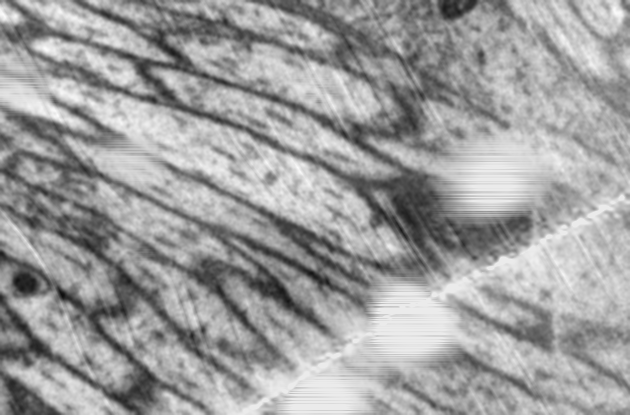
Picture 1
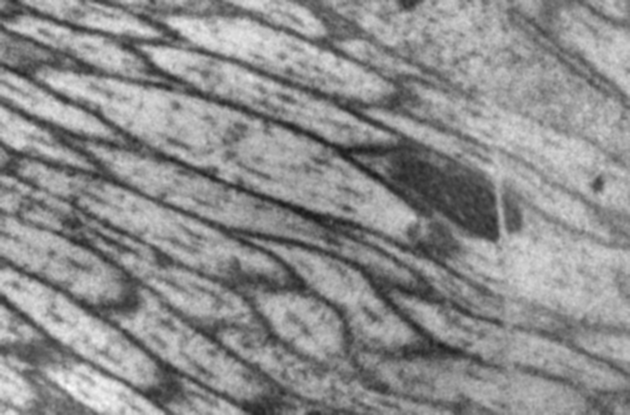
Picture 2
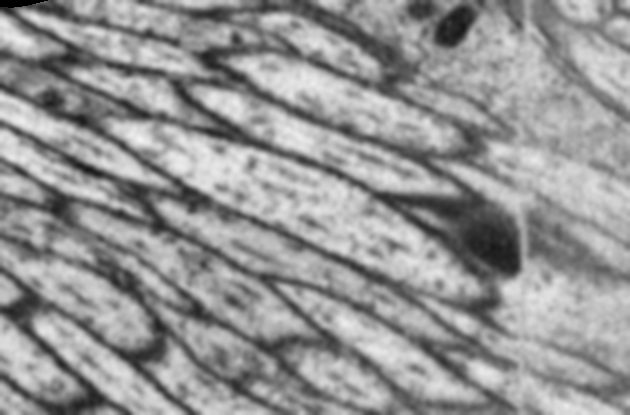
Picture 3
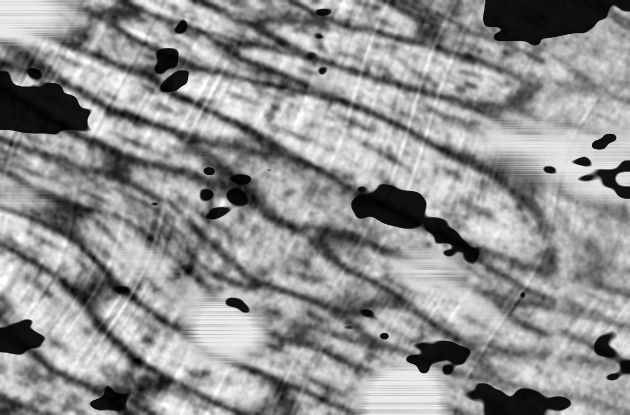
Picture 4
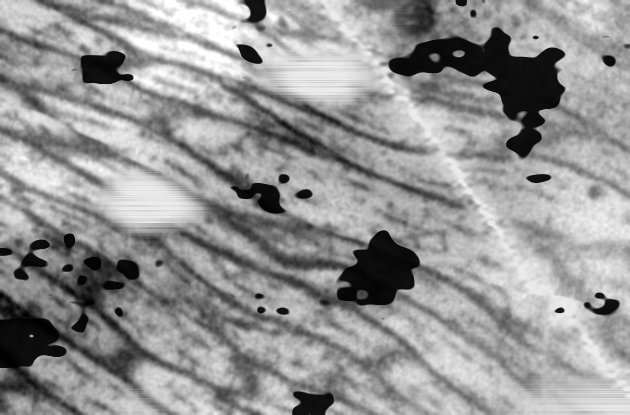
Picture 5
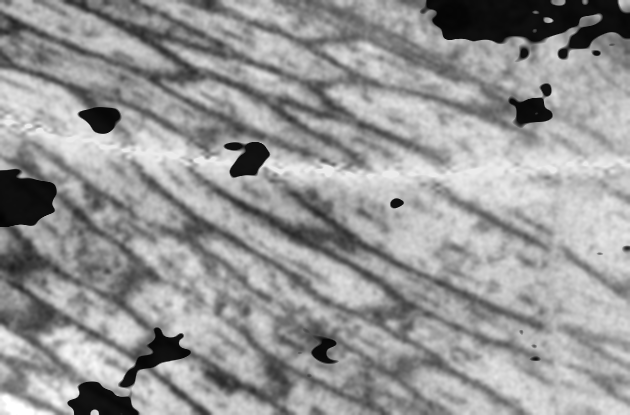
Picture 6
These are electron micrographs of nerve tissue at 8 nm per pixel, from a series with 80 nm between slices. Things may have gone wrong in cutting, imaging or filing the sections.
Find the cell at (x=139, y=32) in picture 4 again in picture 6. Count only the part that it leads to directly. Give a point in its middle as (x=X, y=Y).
(x=252, y=114)

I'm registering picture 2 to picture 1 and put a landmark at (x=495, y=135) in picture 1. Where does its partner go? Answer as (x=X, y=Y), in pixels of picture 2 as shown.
(x=452, y=103)

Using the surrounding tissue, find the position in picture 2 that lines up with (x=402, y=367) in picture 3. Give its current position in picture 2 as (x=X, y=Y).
(x=379, y=328)

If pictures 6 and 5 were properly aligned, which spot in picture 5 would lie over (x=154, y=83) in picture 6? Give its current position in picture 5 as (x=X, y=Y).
(x=136, y=85)

